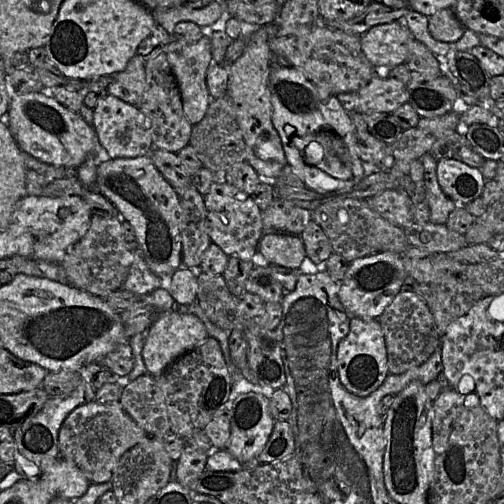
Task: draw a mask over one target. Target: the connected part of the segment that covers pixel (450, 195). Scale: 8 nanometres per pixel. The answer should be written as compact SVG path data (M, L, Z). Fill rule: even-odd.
M442 159L434 164L434 175L440 193L452 204L469 207L479 197L485 198L485 179L475 167Z

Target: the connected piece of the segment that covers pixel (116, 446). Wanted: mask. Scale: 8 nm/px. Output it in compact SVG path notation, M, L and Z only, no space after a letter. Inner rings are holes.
M92 401L74 409L64 420L58 434L59 457L75 464L91 483L102 484L112 480L114 471L125 452L148 437L124 410L120 402L98 403Z

